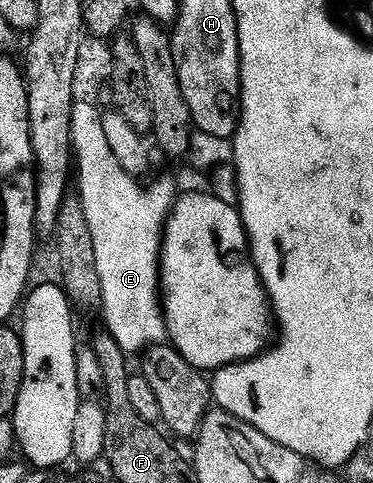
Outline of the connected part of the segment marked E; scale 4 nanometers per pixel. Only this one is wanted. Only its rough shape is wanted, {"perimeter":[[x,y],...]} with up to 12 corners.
{"perimeter":[[74,103],[75,192],[126,354],[166,339],[161,237],[179,189],[115,162]]}

